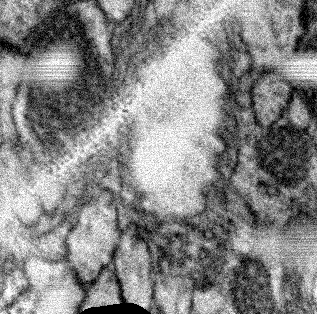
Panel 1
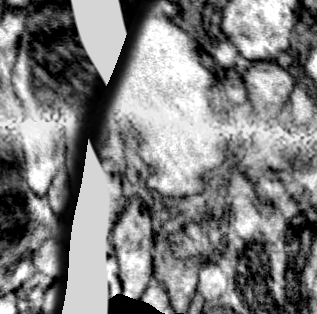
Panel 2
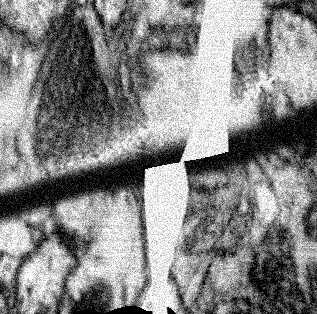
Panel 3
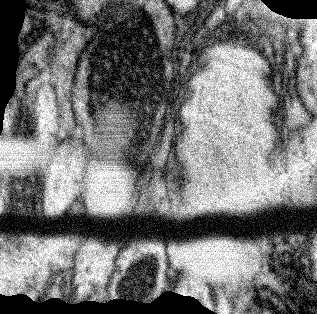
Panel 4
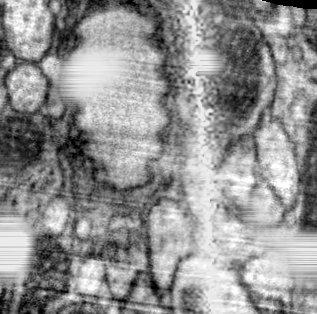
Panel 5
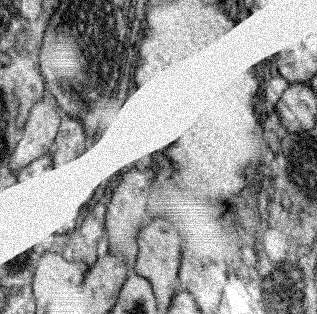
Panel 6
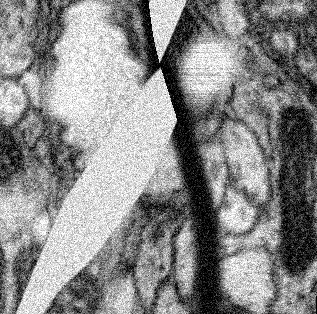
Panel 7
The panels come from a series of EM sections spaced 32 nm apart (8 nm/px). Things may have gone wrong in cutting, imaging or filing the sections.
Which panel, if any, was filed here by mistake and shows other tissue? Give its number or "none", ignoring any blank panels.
none

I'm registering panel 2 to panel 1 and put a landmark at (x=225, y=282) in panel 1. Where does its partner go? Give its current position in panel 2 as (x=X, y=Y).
(x=229, y=270)

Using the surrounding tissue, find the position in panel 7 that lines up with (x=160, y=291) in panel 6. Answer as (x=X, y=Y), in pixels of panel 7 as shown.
(x=188, y=287)

